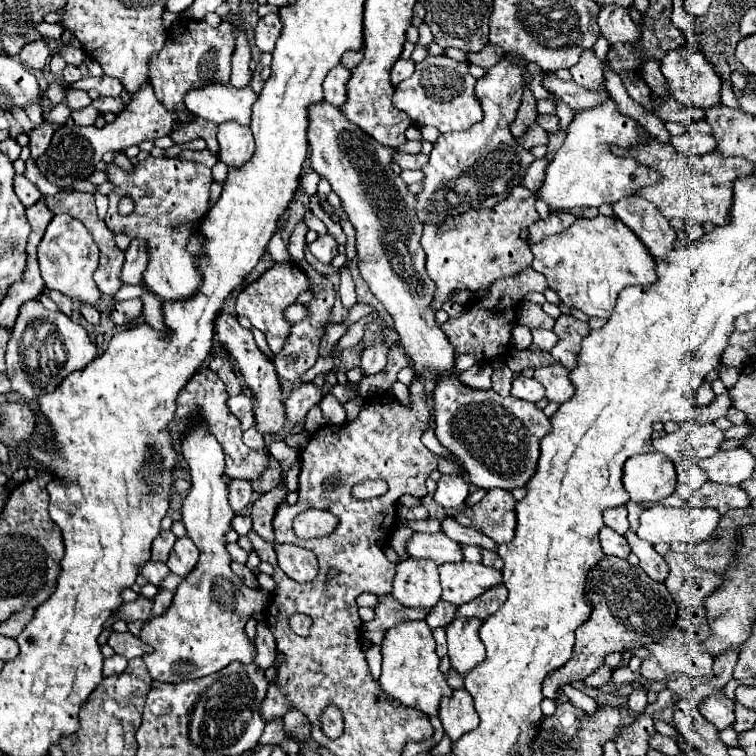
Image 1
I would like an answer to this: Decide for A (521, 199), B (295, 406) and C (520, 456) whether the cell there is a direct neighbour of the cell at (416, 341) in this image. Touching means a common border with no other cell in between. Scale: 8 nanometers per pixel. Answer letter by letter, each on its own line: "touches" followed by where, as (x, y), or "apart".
A: touches (426, 270)
B: apart
C: touches (462, 383)

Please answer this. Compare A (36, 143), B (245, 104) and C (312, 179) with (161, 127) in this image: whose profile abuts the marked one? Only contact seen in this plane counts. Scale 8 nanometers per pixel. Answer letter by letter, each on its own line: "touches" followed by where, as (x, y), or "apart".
A: touches (48, 146)
B: touches (190, 113)
C: apart

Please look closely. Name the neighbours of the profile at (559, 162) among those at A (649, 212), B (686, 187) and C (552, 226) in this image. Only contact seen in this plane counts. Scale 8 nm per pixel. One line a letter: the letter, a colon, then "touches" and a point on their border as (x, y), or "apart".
A: touches (624, 197)
B: touches (637, 161)
C: touches (563, 209)

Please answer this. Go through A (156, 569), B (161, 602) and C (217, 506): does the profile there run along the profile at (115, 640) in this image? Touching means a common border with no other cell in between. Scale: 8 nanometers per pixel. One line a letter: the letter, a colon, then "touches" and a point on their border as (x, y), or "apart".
A: apart
B: apart
C: touches (147, 644)

